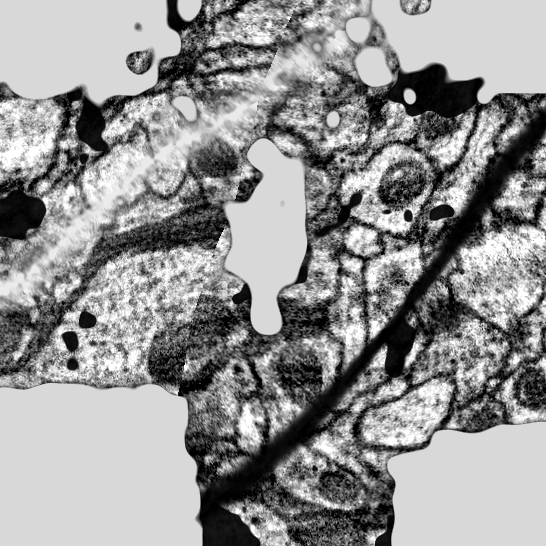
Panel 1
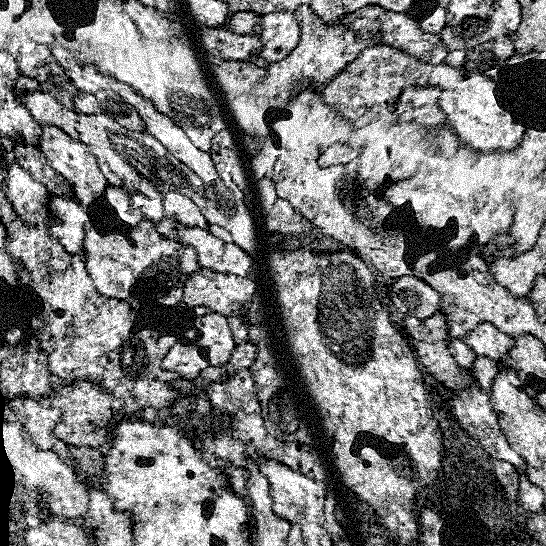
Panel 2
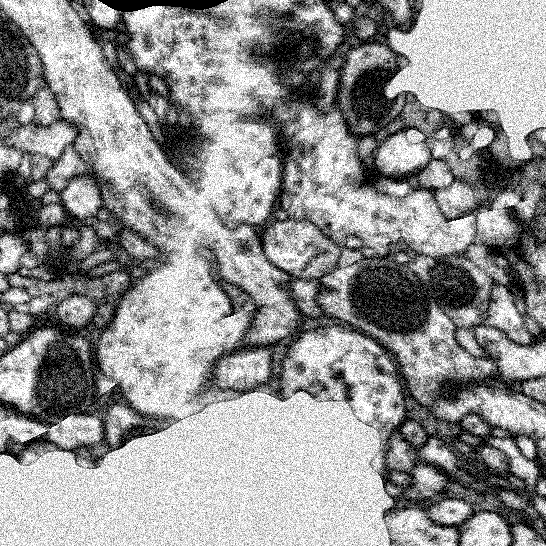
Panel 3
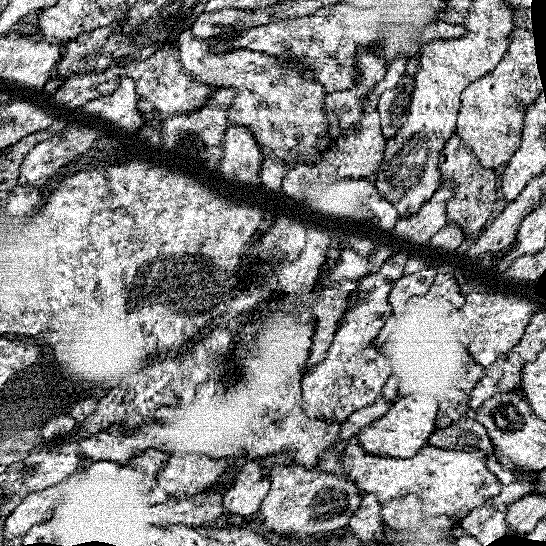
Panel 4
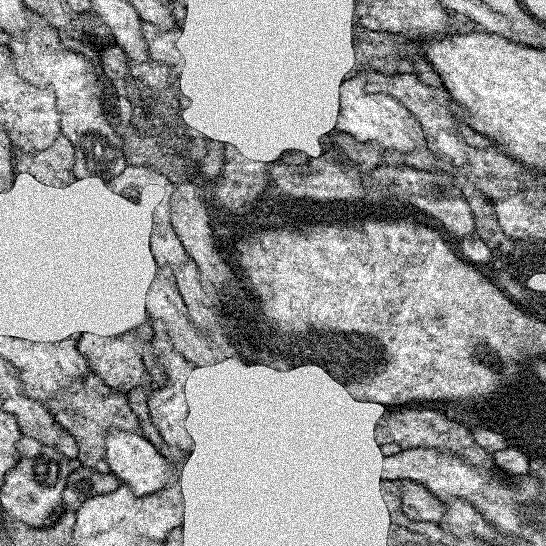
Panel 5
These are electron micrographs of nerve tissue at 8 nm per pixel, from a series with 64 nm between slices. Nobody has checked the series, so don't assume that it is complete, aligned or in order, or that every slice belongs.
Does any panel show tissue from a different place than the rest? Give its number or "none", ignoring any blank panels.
3

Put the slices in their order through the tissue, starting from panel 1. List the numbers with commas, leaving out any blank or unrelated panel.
1, 4, 5, 2

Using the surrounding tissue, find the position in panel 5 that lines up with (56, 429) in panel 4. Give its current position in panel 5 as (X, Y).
(513, 464)

